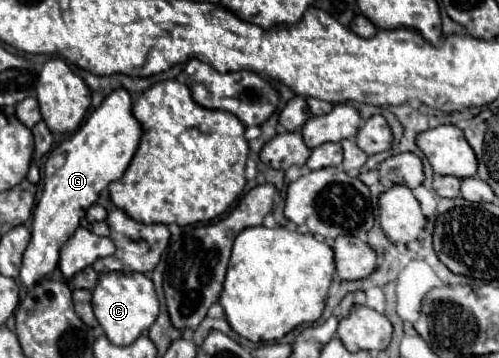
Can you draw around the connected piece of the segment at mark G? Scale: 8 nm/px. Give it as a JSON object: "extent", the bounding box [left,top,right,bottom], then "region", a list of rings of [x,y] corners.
{"extent":[19,88,141,286],"region":[[[117,88],[87,116],[71,138],[63,140],[49,154],[44,166],[43,196],[35,206],[31,242],[23,254],[19,280],[25,286],[37,284],[37,280],[49,276],[57,268],[61,246],[71,240],[87,208],[99,198],[99,192],[125,174],[137,152],[141,134],[141,124],[133,116],[131,94],[125,88]]]}

